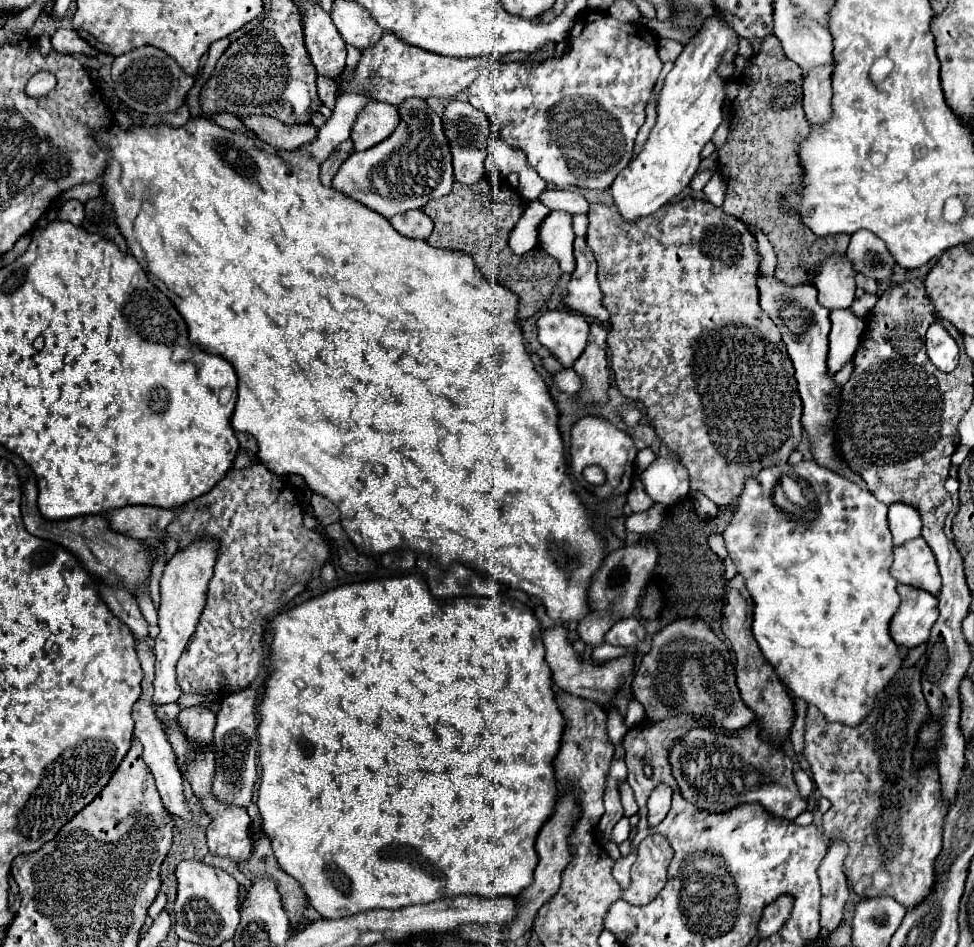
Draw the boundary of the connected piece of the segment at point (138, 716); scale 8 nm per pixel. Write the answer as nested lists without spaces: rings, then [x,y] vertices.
[[[149,638],[147,642],[137,644],[137,656],[139,656],[139,660],[141,660],[141,668],[143,668],[145,678],[143,678],[143,682],[141,682],[143,694],[141,694],[139,700],[133,704],[133,720],[135,720],[135,730],[133,730],[133,732],[135,732],[135,736],[139,738],[139,742],[143,744],[143,748],[145,748],[145,750],[143,750],[143,760],[145,760],[145,764],[149,766],[149,770],[153,772],[153,776],[155,776],[155,784],[157,784],[157,790],[159,790],[159,794],[161,794],[161,800],[163,800],[165,808],[167,808],[173,816],[177,816],[177,818],[181,818],[181,820],[193,820],[191,808],[189,808],[187,798],[185,798],[185,794],[183,794],[183,776],[181,776],[181,772],[179,772],[179,768],[177,768],[177,764],[175,764],[173,748],[171,748],[171,744],[167,742],[167,738],[165,738],[165,734],[163,734],[163,728],[161,728],[159,718],[155,716],[155,706],[151,706],[153,680],[155,680],[155,658],[153,658],[153,654],[151,654],[151,646],[153,646],[153,640],[151,640],[151,638]]]

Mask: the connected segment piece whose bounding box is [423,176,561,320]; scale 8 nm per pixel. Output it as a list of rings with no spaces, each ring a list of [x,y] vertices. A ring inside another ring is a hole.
[[[485,176],[475,184],[453,182],[451,194],[431,200],[423,212],[431,216],[435,228],[427,242],[437,248],[459,250],[469,254],[477,268],[497,286],[505,286],[519,296],[519,320],[533,316],[549,298],[555,284],[561,278],[561,268],[551,254],[541,248],[533,248],[523,256],[517,256],[507,246],[509,232],[517,224],[519,216],[527,208],[527,202],[519,198],[519,192],[513,190],[507,182],[499,184],[493,178]]]

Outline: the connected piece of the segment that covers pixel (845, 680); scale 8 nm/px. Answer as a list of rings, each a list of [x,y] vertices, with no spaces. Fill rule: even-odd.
[[[801,460],[793,468],[789,464],[765,468],[745,482],[737,512],[725,530],[725,540],[729,556],[739,574],[745,576],[747,590],[755,602],[755,640],[767,662],[779,674],[781,682],[791,688],[795,698],[805,700],[823,712],[827,722],[839,722],[851,728],[863,724],[875,706],[877,694],[887,688],[891,678],[895,678],[895,674],[903,668],[899,646],[889,632],[889,622],[897,612],[901,598],[895,590],[897,582],[889,574],[893,546],[887,526],[887,506],[849,478],[825,470],[813,460]],[[787,470],[807,480],[815,490],[815,522],[795,520],[775,506],[773,488]]]

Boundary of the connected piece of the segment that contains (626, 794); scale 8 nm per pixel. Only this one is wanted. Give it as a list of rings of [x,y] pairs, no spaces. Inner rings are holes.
[[[629,784],[621,786],[621,802],[625,808],[625,816],[633,816],[637,812],[637,802],[635,802],[635,796],[633,796],[633,790]]]

